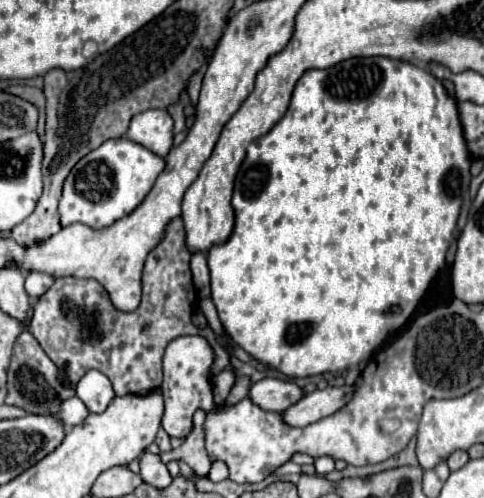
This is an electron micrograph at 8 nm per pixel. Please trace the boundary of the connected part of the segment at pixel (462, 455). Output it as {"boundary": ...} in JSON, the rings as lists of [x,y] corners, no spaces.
{"boundary":[[[454,451],[450,457],[448,457],[448,467],[450,467],[450,471],[458,471],[460,467],[464,467],[466,463],[468,463],[468,453],[466,451]]]}

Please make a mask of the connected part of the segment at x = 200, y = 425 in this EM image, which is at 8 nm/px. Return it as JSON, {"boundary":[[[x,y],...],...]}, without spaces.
{"boundary":[[[196,411],[193,415],[193,430],[186,441],[178,447],[178,449],[172,449],[172,451],[160,453],[163,463],[169,463],[170,461],[180,461],[184,459],[192,471],[196,471],[198,475],[206,475],[210,471],[210,459],[208,459],[208,453],[206,453],[206,447],[204,447],[204,419],[206,419],[206,413],[204,411]]]}

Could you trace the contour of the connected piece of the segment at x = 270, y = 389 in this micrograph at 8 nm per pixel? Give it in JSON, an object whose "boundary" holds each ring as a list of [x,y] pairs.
{"boundary":[[[262,379],[250,387],[248,397],[264,411],[282,413],[290,403],[296,403],[302,397],[302,389],[290,381],[282,379]]]}

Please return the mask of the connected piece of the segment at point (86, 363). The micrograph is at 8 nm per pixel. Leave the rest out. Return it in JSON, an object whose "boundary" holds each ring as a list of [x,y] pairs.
{"boundary":[[[180,217],[170,223],[166,239],[162,239],[162,243],[148,255],[142,285],[142,303],[132,313],[118,311],[96,279],[58,277],[54,287],[50,287],[46,295],[38,297],[30,333],[38,339],[40,347],[54,361],[54,365],[64,369],[70,385],[76,385],[86,371],[98,369],[112,381],[116,395],[148,395],[162,383],[160,367],[166,345],[182,335],[200,335],[210,343],[214,351],[214,363],[210,369],[212,377],[230,365],[228,349],[224,349],[212,329],[198,329],[190,321],[196,289],[190,273],[186,231]]]}

